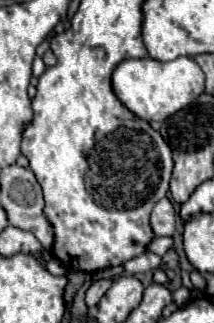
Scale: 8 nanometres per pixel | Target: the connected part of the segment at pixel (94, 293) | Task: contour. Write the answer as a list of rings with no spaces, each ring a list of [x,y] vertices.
[[[98,279],[98,281],[94,281],[94,283],[88,287],[88,291],[86,291],[86,305],[88,305],[88,307],[96,307],[98,301],[102,299],[102,295],[108,291],[110,285],[112,285],[110,279]]]

